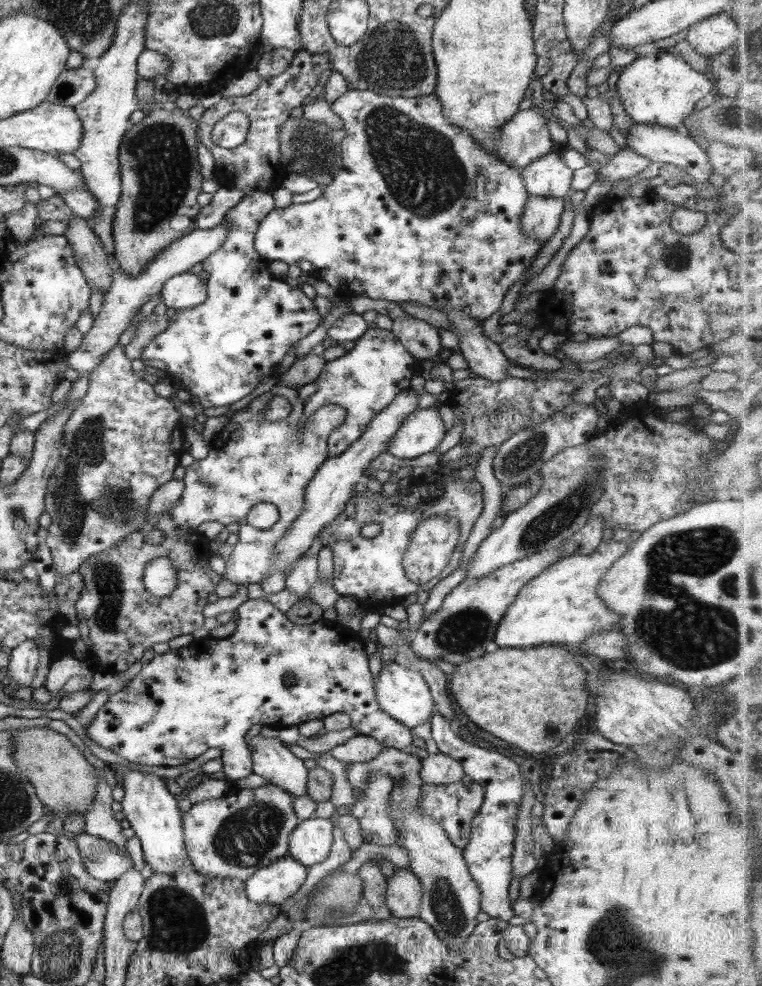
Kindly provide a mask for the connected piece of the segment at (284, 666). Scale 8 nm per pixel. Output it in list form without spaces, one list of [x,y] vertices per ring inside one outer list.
[[[263,597],[243,602],[235,611],[240,617],[236,630],[228,637],[217,639],[199,633],[188,646],[154,654],[120,692],[109,696],[92,724],[84,726],[86,734],[120,758],[146,766],[180,766],[204,754],[208,748],[220,748],[225,778],[235,781],[253,772],[252,754],[244,741],[253,724],[298,726],[344,712],[352,718],[351,727],[360,735],[376,738],[386,747],[402,749],[412,745],[411,729],[384,712],[376,701],[364,641],[358,639],[358,632],[323,619],[299,626],[271,603]]]

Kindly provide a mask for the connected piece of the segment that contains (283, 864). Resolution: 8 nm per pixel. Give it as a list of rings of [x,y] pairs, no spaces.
[[[286,855],[260,867],[244,886],[251,901],[281,906],[300,891],[306,877],[306,867]]]

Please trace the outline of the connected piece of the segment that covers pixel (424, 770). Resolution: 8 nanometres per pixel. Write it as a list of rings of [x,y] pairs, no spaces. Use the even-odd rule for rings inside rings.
[[[439,752],[422,759],[420,777],[425,784],[446,785],[462,780],[465,776],[462,764]]]

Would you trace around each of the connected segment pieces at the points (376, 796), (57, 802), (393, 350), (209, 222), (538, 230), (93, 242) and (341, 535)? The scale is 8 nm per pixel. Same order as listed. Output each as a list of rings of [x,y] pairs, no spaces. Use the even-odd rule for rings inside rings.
[[[372,770],[368,775],[370,782],[366,784],[364,796],[356,800],[349,814],[358,820],[361,829],[366,830],[366,834],[370,834],[372,838],[370,843],[392,846],[397,844],[394,822],[388,816],[388,797],[392,791],[393,780],[376,770]]]
[[[47,726],[20,727],[14,735],[14,759],[20,773],[26,774],[37,797],[54,813],[85,813],[96,797],[94,766],[66,735]]]
[[[371,323],[352,350],[324,365],[315,380],[318,389],[304,403],[304,416],[300,418],[298,430],[302,430],[308,418],[321,406],[339,404],[346,409],[345,420],[328,434],[327,444],[330,458],[342,454],[360,438],[374,415],[390,406],[400,391],[411,388],[411,378],[414,376],[412,364],[415,359],[391,330],[378,326],[373,328]]]
[[[220,187],[214,192],[212,201],[199,211],[196,216],[196,227],[200,230],[210,230],[222,224],[226,214],[237,206],[244,196],[242,190],[236,187]]]
[[[529,195],[522,214],[522,231],[532,239],[546,242],[557,231],[565,209],[565,199]]]
[[[74,215],[65,223],[64,236],[71,244],[76,265],[88,279],[91,290],[97,288],[102,294],[106,293],[114,275],[114,270],[108,262],[108,252],[90,228],[88,220]]]
[[[460,474],[444,476],[434,482],[417,480],[408,490],[408,494],[398,492],[387,497],[382,492],[368,490],[364,496],[352,496],[350,503],[336,520],[328,522],[316,536],[324,547],[330,546],[334,553],[334,586],[339,596],[353,596],[362,604],[368,604],[372,609],[400,605],[406,595],[416,594],[418,591],[428,591],[434,588],[436,581],[421,586],[411,582],[404,571],[404,556],[410,545],[410,534],[416,526],[426,520],[428,516],[449,516],[456,518],[460,526],[460,538],[455,547],[455,553],[444,568],[438,580],[450,576],[460,565],[460,551],[464,547],[476,520],[482,512],[482,486],[476,478],[462,480]],[[367,522],[380,525],[380,533],[374,538],[365,538],[360,535],[361,528]]]

